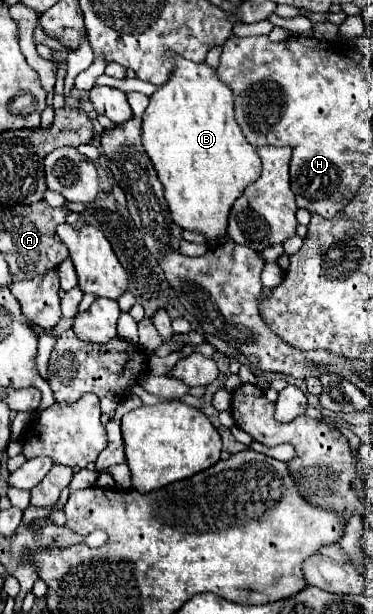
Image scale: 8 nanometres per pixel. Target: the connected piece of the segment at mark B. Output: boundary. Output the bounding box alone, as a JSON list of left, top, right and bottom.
[143,56,261,242]

